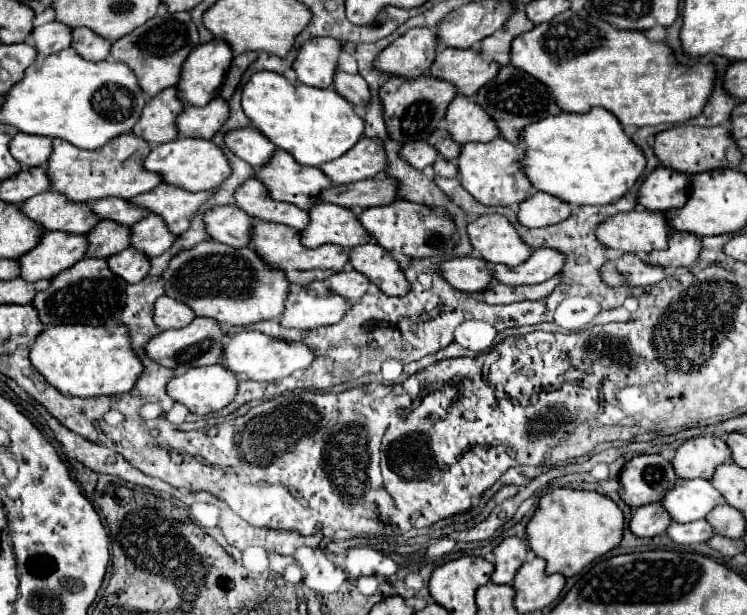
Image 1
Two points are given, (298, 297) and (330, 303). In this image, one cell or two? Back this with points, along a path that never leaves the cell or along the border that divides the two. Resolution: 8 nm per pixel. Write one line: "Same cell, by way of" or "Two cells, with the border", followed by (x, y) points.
Same cell, by way of (314, 306)

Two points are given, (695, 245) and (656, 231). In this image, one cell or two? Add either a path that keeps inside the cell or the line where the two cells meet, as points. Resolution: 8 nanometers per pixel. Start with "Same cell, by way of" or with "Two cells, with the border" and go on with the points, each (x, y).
Two cells, with the border (643, 257), (644, 255), (649, 255), (653, 250), (658, 250), (666, 247), (670, 233), (672, 233), (672, 231)

